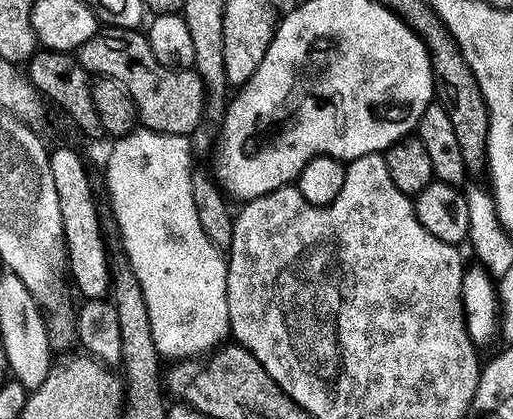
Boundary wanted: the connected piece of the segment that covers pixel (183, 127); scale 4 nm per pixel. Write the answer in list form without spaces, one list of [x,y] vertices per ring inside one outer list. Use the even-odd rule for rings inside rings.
[[[104,28],[93,35],[77,51],[87,72],[100,77],[117,79],[135,104],[137,121],[142,128],[158,133],[187,137],[204,120],[206,89],[194,68],[171,69],[153,55],[146,32],[139,29]]]

